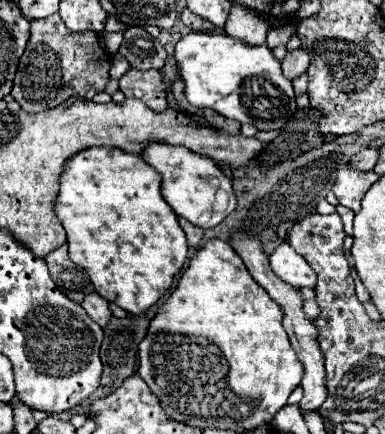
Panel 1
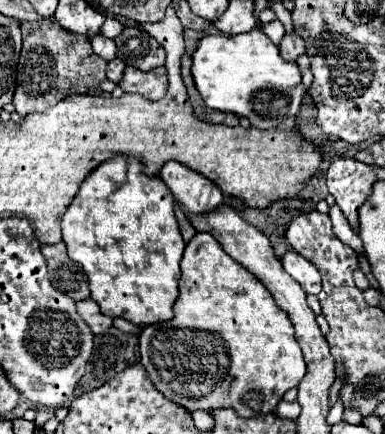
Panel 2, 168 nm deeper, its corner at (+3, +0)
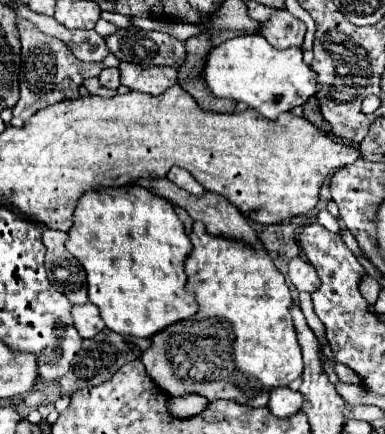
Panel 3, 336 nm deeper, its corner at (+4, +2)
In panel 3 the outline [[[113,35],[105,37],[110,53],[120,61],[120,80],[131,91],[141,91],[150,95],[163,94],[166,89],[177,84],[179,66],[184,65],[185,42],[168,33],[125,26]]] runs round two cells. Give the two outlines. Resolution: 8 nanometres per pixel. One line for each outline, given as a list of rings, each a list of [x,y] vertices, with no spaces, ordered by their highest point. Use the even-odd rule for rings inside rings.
[[[125,26],[113,35],[105,37],[110,53],[120,62],[135,63],[142,67],[184,65],[185,42],[168,33]]]
[[[120,62],[120,80],[131,91],[141,91],[150,95],[163,94],[166,89],[177,84],[176,67],[142,67],[135,63]]]

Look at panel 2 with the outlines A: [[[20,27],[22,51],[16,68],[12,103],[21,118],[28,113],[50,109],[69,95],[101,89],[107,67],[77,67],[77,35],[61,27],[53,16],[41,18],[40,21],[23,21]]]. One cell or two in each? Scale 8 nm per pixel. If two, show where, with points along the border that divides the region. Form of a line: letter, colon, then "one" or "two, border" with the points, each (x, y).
A: one

